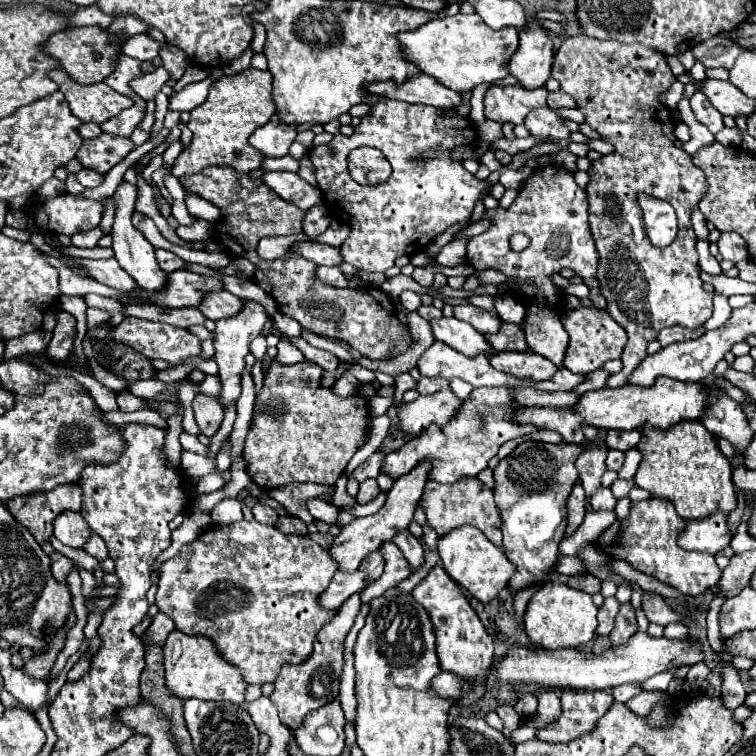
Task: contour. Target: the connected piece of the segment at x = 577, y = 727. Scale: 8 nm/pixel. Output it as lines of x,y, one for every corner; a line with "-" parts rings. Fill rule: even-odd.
598,690
598,692
562,692
562,714
556,722
550,722
544,728
536,730
536,738
550,744
562,744
576,740
610,710
614,704
614,696
610,692

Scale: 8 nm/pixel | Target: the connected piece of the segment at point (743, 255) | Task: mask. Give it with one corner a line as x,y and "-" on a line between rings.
724,232
718,240
718,250
722,258
732,260
734,264
748,258
748,248
744,244
744,238
740,238
740,234
736,232

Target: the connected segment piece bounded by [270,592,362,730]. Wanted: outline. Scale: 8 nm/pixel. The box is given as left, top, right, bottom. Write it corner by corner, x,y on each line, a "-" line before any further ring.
362,592
352,594
344,602
344,606
340,606
340,610
334,612
334,618
330,618
326,622
326,626
320,628
320,632
316,636
316,642
314,642
314,650
304,662
282,666
282,670
280,670
280,674
274,682
276,688
270,696
270,700
278,708
280,720
290,730
298,728
308,712
332,702
338,696
338,692
340,692
340,674
342,674
342,666
344,666
344,638
346,638
348,630
354,626
356,614
360,612
360,594

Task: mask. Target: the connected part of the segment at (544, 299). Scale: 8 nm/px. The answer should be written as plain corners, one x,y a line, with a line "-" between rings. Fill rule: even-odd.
558,164
538,168
530,176
528,184
518,192
518,198
510,208
504,210
498,206
494,210
486,210
486,214
494,220
494,226
468,242
468,262
474,268
500,270
510,284
506,290
508,296
514,296
526,308
532,304
558,308
564,292
552,282
552,276
562,268
572,268
590,288
588,298
594,307
606,310
606,300
596,278
598,252
588,228
586,190
576,186
572,172
-
516,232
530,238
530,246
522,252
514,252
510,248
510,236

